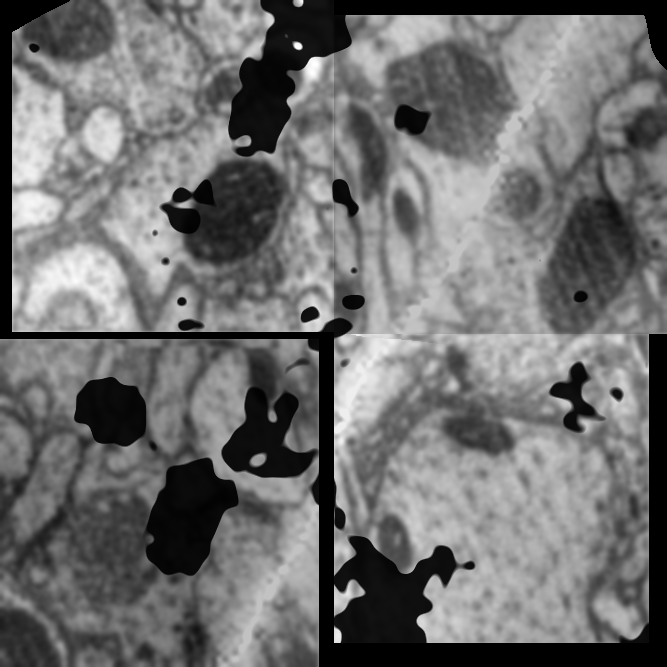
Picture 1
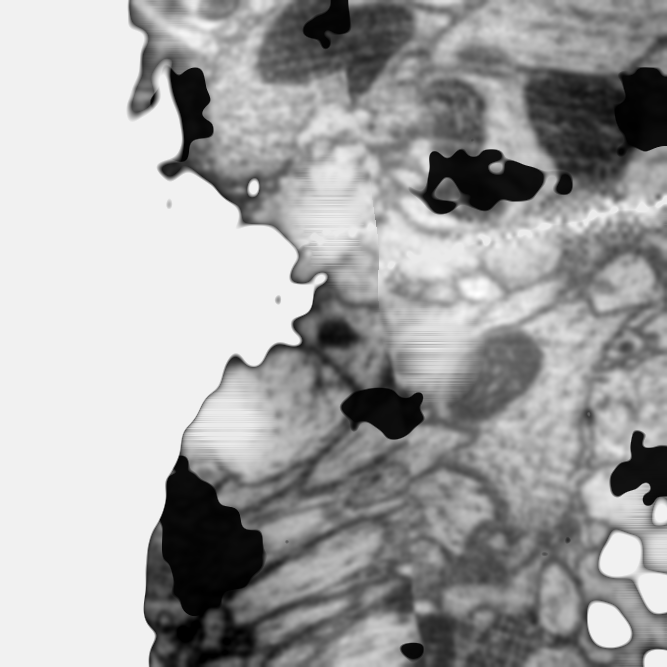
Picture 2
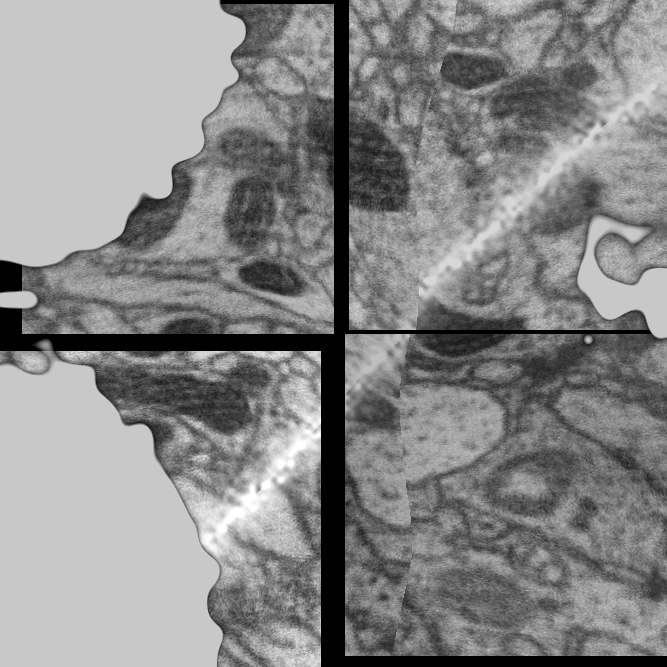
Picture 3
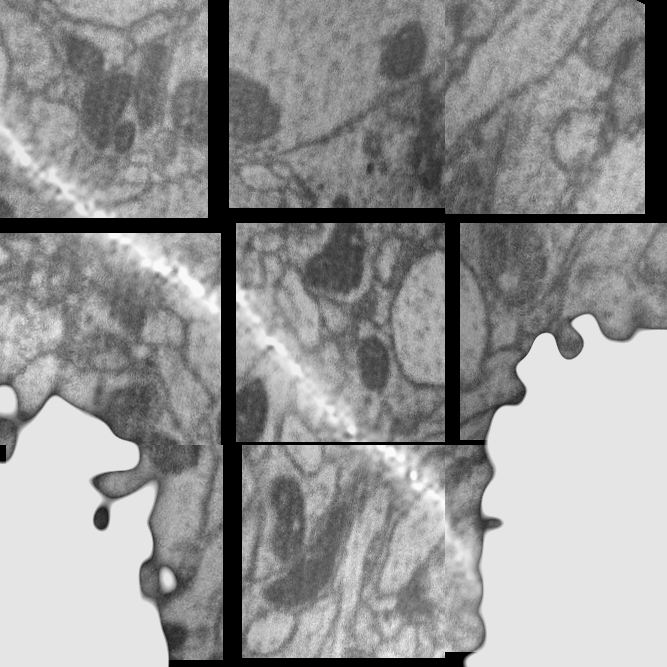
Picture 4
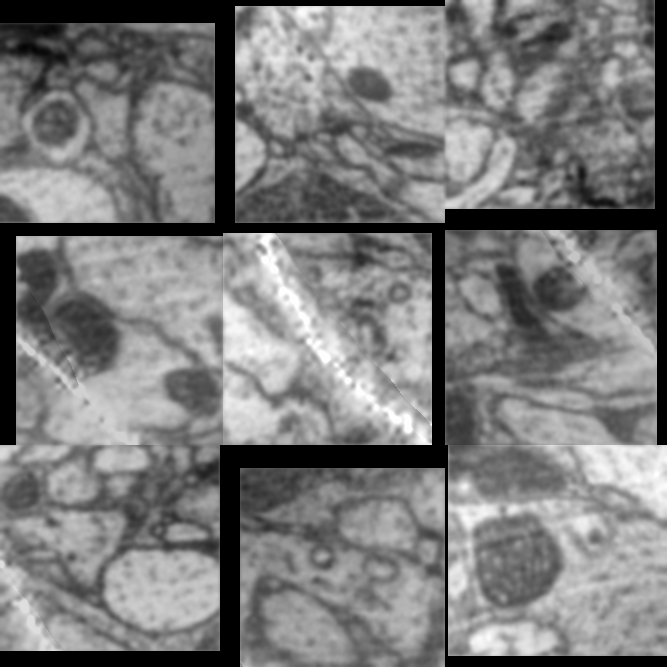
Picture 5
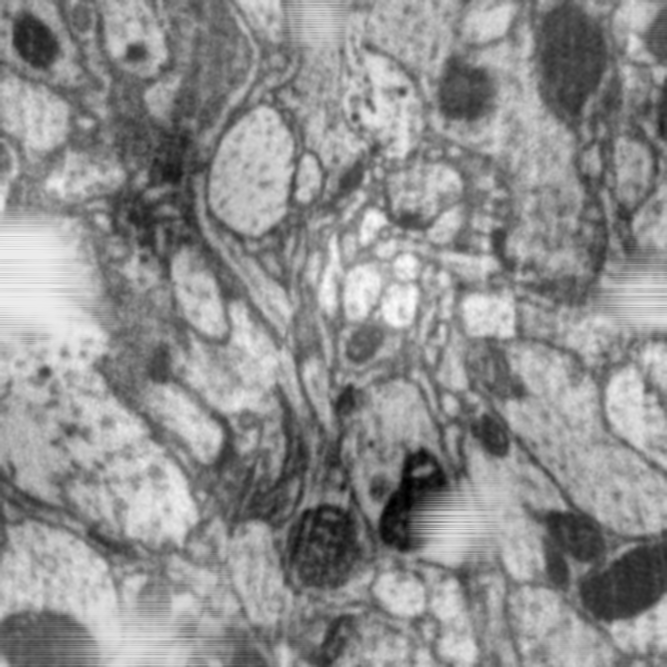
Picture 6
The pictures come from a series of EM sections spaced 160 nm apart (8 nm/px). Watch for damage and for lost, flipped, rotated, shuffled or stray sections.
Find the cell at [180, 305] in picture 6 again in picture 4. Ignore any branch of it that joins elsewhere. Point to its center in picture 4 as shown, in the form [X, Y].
[505, 374]

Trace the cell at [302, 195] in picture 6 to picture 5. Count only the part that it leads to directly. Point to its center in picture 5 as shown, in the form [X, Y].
[179, 531]

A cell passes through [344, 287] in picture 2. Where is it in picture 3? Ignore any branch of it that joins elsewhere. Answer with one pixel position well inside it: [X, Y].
[302, 397]

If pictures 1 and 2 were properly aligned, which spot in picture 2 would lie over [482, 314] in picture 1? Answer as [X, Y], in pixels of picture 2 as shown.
[332, 124]

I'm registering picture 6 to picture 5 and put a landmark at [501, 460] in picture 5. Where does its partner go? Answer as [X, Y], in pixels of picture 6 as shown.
[573, 70]

